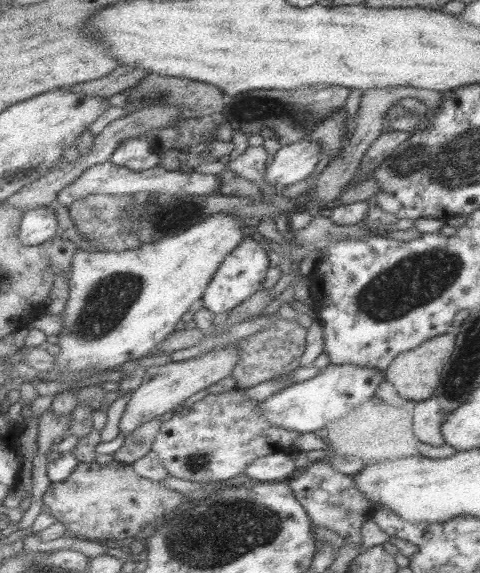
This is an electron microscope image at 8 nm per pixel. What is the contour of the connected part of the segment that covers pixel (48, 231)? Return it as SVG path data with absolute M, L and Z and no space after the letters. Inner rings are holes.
M52 206L38 207L25 213L21 224L21 243L38 246L57 239L58 217Z

